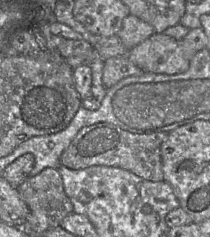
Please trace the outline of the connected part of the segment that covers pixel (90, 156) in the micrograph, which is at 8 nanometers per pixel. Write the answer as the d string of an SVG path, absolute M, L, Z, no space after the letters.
M100 122L81 128L69 147L61 154L60 164L70 169L84 169L93 165L119 167L152 181L164 181L161 144L168 132L135 134L109 123Z

